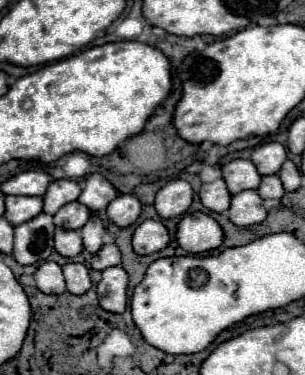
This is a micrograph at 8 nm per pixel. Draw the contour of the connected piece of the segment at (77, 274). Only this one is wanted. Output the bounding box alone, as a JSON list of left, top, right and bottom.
[63,263,91,295]

